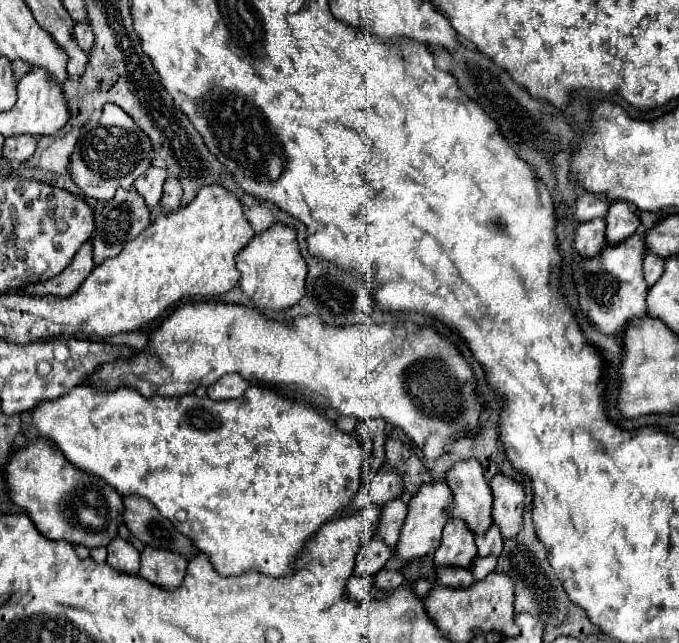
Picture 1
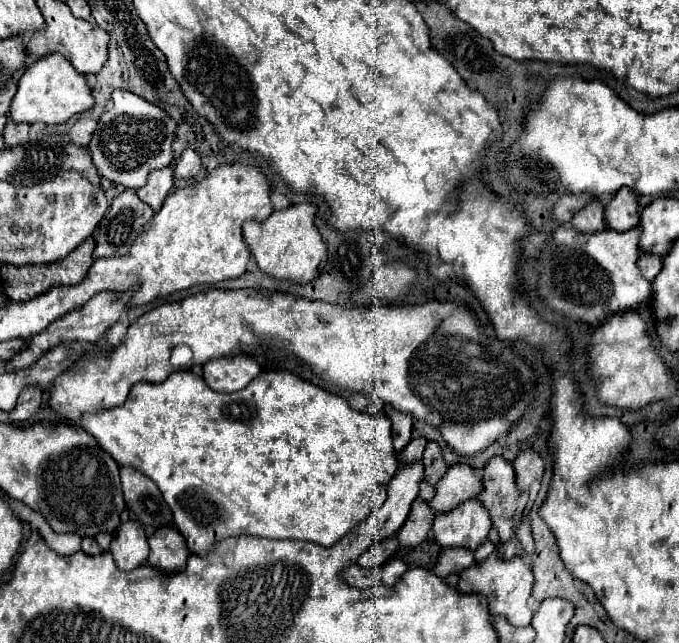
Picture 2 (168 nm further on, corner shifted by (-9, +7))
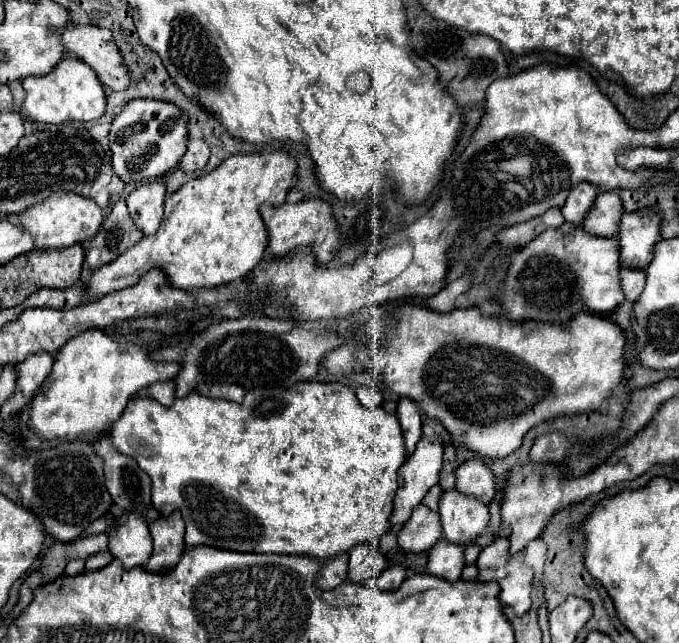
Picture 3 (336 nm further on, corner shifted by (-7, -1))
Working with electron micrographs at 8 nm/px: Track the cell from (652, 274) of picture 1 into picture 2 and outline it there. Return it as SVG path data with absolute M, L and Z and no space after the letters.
M639 253L637 267L647 281L653 281L663 267L663 257L661 255L651 255L651 253Z

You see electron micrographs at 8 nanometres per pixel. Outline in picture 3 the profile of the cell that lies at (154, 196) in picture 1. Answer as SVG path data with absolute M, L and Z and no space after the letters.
M163 181L141 183L137 189L133 189L129 193L129 197L127 197L129 213L145 235L151 235L157 231L157 227L163 219L163 201L165 201L165 183Z

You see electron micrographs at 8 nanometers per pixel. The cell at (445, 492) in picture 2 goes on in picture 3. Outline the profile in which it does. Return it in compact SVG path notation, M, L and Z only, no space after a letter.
M469 459L455 469L455 489L461 495L475 497L481 503L491 503L495 497L495 481L493 473L479 459Z

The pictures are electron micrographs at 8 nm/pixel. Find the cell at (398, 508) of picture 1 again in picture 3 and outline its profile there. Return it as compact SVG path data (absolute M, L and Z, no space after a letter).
M419 505L397 535L399 535L399 547L403 551L411 553L429 551L441 537L439 515L429 507Z

